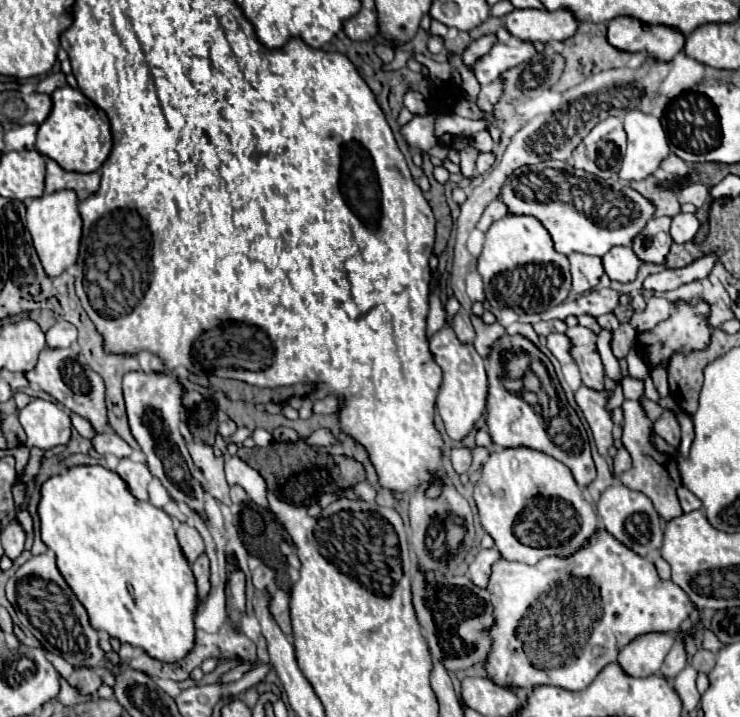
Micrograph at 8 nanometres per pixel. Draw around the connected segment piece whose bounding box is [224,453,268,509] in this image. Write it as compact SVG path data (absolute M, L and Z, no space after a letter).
M224 453L224 471L226 471L226 481L228 485L242 485L248 493L248 497L258 503L260 507L268 509L268 501L266 501L266 483L264 479L258 475L258 471L254 471L248 463L244 463L238 455L230 455Z

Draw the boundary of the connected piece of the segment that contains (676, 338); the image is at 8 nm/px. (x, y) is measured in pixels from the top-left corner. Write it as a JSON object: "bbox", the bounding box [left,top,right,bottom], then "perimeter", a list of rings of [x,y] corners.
{"bbox":[638,303,712,397],"perimeter":[[[676,303],[668,321],[658,323],[654,327],[654,331],[646,331],[646,333],[638,335],[638,349],[644,357],[644,363],[650,367],[650,377],[652,377],[652,381],[654,381],[654,385],[656,385],[656,389],[662,397],[668,395],[670,389],[668,389],[668,383],[664,383],[666,381],[666,369],[660,369],[658,363],[662,359],[668,361],[676,351],[694,351],[694,349],[708,347],[712,329],[706,323],[706,315],[708,315],[708,305],[706,303],[692,303],[692,305]]]}

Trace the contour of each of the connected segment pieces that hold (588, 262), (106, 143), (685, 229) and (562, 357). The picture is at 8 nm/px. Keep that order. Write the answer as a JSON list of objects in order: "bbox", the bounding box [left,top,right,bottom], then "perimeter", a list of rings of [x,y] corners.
[{"bbox":[568,253,604,293],"perimeter":[[[572,253],[568,259],[572,271],[572,291],[574,293],[592,291],[600,283],[600,277],[604,275],[602,259],[592,255],[582,255],[582,253]]]},{"bbox":[36,87,112,173],"perimeter":[[[60,87],[52,93],[52,111],[48,119],[38,127],[36,151],[44,157],[56,161],[64,171],[76,173],[92,173],[102,167],[112,149],[110,123],[106,113],[96,107],[88,97],[84,97],[78,89]]]},{"bbox":[670,213,700,243],"perimeter":[[[678,213],[672,219],[672,227],[670,227],[670,235],[674,239],[674,243],[688,243],[696,237],[700,229],[700,221],[696,219],[696,215],[690,213]]]},{"bbox":[548,333,572,363],"perimeter":[[[550,333],[548,335],[548,349],[552,351],[552,355],[560,361],[560,363],[570,363],[572,357],[568,353],[570,349],[570,341],[566,335],[560,335],[560,333]]]}]

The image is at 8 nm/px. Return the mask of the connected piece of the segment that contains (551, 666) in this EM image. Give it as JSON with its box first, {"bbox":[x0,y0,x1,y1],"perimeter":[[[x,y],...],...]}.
{"bbox":[482,531,692,691],"perimeter":[[[598,531],[584,549],[568,559],[546,557],[536,565],[498,559],[492,565],[486,589],[492,595],[494,621],[482,631],[490,639],[490,653],[482,667],[486,677],[504,689],[554,685],[568,691],[582,691],[608,663],[616,661],[620,649],[634,637],[650,631],[680,633],[680,623],[684,623],[692,613],[692,601],[680,587],[672,581],[662,581],[652,561],[636,555],[606,531]]]}

